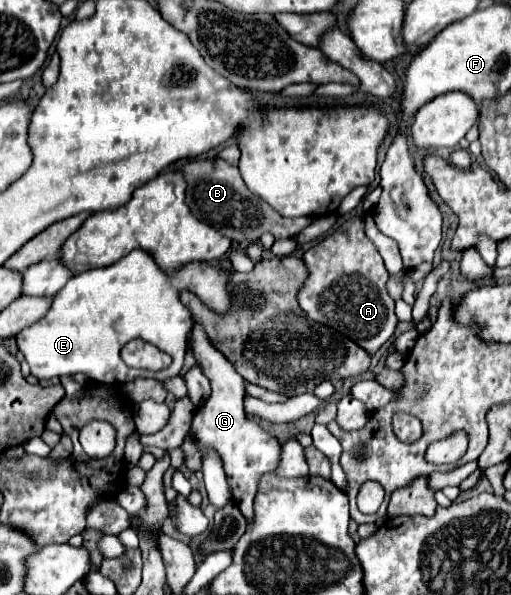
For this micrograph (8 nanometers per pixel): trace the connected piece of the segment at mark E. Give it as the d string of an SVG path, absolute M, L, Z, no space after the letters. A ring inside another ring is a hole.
M137 248L111 266L73 276L53 298L49 312L17 334L17 346L37 380L77 372L89 376L97 384L123 384L139 376L155 380L177 376L183 366L191 326L187 308L179 302L179 290L183 288L191 290L217 314L233 310L235 294L229 288L229 274L225 268L209 262L187 262L179 270L167 274L149 252ZM133 338L141 338L169 354L173 358L171 366L159 372L125 366L119 350Z

